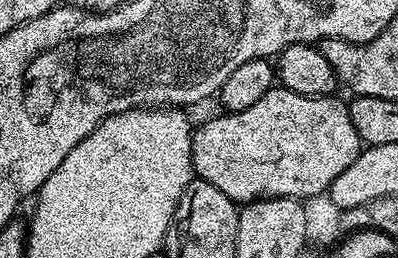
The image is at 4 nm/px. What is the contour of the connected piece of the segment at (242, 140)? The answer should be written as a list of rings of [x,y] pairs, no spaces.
[[[275,86],[248,110],[204,121],[193,129],[195,177],[212,182],[239,206],[272,196],[306,202],[309,196],[329,193],[332,182],[356,162],[364,147],[352,126],[347,101],[336,97],[305,96]]]

